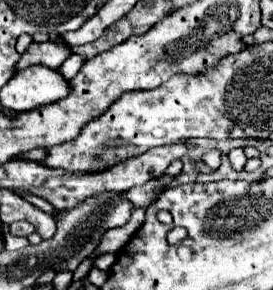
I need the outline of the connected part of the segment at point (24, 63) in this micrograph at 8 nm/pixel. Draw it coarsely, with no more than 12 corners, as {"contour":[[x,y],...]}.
{"contour":[[32,42],[20,56],[16,72],[32,64],[56,70],[70,48]]}

